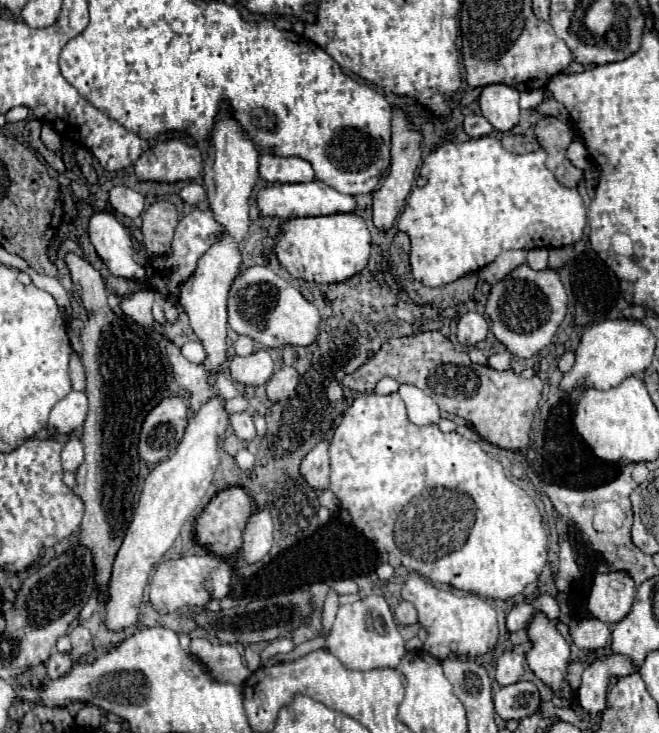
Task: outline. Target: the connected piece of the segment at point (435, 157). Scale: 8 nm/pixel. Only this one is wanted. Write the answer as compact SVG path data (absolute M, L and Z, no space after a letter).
M486 135L486 137L480 137L476 141L470 139L466 143L444 143L444 145L440 145L440 149L436 149L430 157L424 159L422 177L428 179L428 185L422 187L422 189L418 189L418 191L412 191L412 197L408 197L406 209L400 215L398 229L404 231L410 237L410 243L412 243L410 245L410 269L412 269L412 275L414 275L414 279L418 279L420 283L424 283L426 287L442 287L442 285L458 281L460 277L464 277L468 273L480 271L482 267L486 267L488 263L492 263L502 251L532 249L532 247L546 247L546 249L568 247L568 245L578 243L582 239L582 235L584 235L584 225L586 225L586 207L584 207L584 201L582 201L578 189L568 189L568 187L564 187L564 185L560 185L556 181L554 173L546 167L546 153L544 153L542 147L536 149L536 151L532 151L532 153L526 153L526 155L516 155L516 153L506 151L496 135Z

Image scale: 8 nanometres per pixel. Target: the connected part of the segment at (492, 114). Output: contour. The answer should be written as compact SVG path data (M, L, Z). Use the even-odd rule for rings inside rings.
M488 85L478 99L482 115L498 131L508 131L518 123L518 91L508 85Z

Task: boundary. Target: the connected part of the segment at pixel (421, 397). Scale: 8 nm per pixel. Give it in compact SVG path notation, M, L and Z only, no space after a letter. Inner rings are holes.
M400 385L400 397L408 407L408 417L416 425L428 425L440 421L440 409L422 389L414 385Z

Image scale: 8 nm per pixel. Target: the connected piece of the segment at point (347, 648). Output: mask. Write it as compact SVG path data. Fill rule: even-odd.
M366 595L350 605L340 605L336 621L326 637L326 647L348 669L368 671L376 667L396 667L406 653L404 639L392 619L390 607L382 595Z

